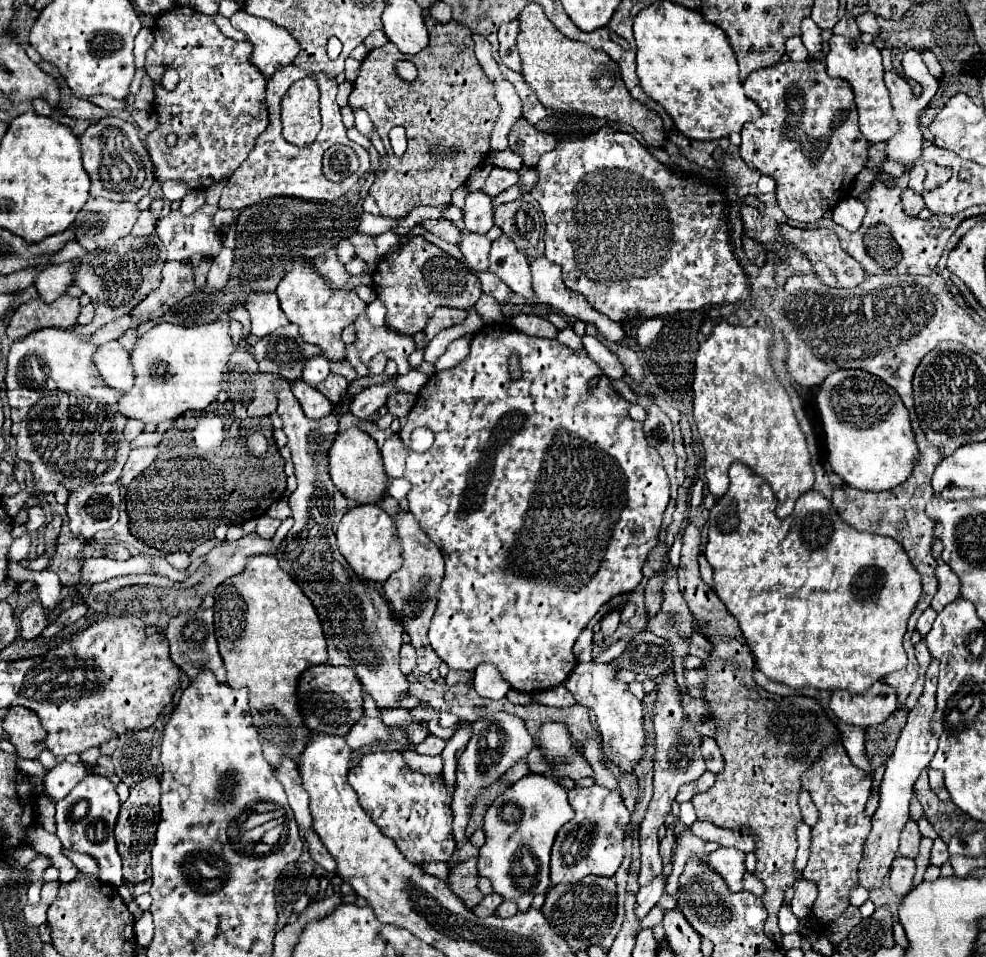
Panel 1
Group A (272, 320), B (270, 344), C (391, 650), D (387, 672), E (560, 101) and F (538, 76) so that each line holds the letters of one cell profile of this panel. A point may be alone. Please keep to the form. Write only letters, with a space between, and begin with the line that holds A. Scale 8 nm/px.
A
B
C D
E F

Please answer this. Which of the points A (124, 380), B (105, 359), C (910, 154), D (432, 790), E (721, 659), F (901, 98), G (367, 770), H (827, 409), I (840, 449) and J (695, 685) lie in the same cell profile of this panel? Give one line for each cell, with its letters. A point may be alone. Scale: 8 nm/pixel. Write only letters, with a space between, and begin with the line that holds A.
A B
C F
D G
E
H I
J

